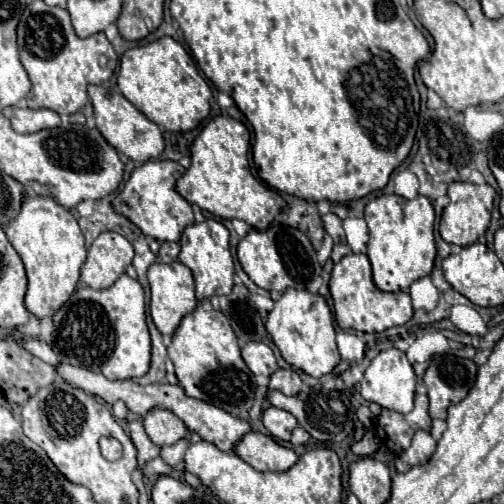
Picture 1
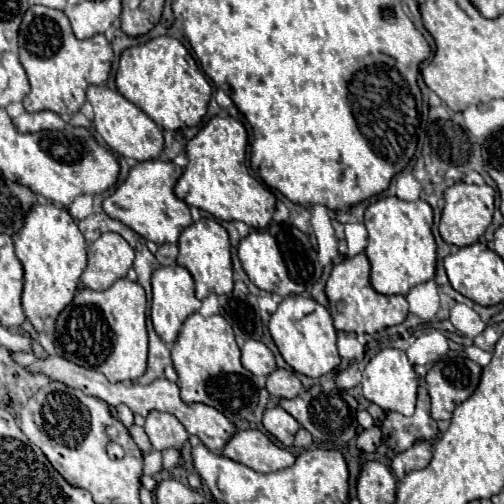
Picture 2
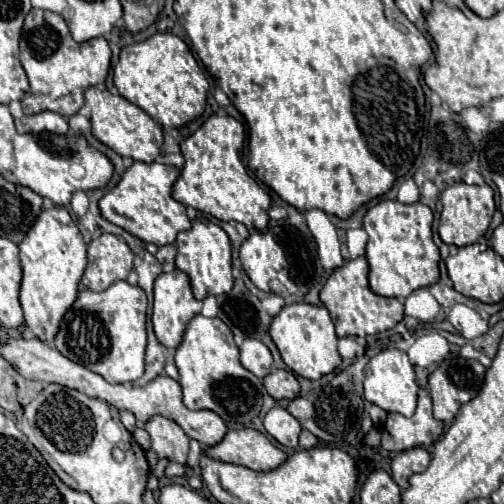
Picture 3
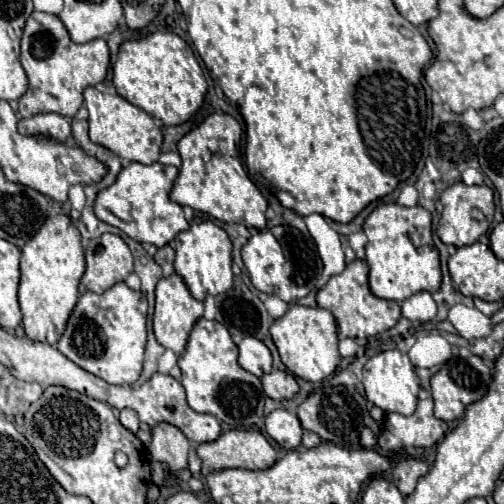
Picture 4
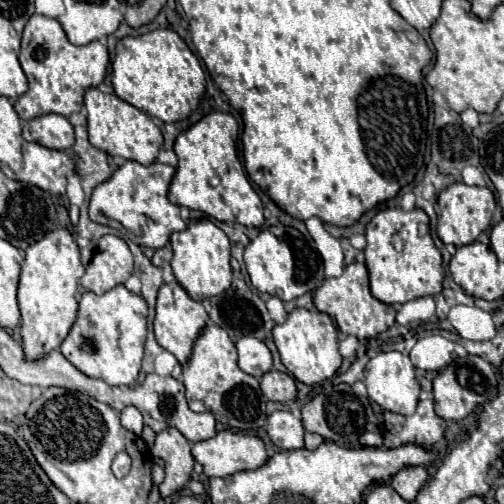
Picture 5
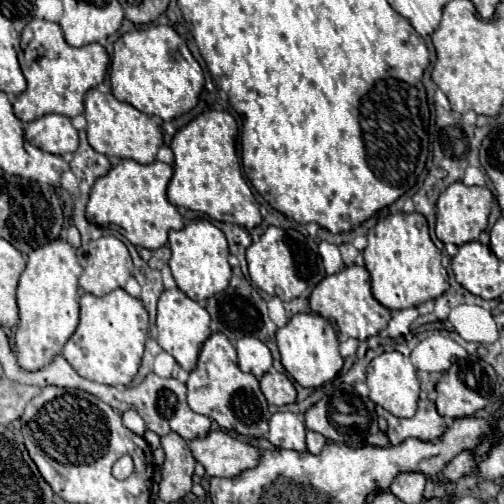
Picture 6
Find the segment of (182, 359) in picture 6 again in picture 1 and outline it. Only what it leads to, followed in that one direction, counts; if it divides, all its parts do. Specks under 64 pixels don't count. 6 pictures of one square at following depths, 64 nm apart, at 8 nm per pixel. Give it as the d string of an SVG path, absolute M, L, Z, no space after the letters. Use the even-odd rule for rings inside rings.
M174 260L172 264L154 262L152 268L148 268L148 282L150 282L150 314L156 324L156 328L164 336L172 336L176 330L176 324L184 318L184 312L190 312L196 308L196 296L194 296L194 280L188 266Z

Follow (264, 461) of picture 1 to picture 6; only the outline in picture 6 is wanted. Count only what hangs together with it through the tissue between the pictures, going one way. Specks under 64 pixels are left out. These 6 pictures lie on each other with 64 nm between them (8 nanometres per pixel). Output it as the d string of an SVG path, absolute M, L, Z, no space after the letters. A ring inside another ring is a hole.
M224 430L210 432L206 438L196 438L188 442L188 446L208 476L232 478L248 468L254 468L260 460L260 450L256 446L234 438Z

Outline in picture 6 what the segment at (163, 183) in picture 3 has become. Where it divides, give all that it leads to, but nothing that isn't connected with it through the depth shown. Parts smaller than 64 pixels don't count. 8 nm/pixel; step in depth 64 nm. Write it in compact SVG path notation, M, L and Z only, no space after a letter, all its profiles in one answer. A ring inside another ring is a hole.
M122 160L106 176L98 178L92 186L86 216L96 224L116 224L124 236L134 244L148 250L156 250L168 242L168 230L182 228L182 216L178 208L168 202L166 186L172 178L172 166L162 162L138 164L136 160Z

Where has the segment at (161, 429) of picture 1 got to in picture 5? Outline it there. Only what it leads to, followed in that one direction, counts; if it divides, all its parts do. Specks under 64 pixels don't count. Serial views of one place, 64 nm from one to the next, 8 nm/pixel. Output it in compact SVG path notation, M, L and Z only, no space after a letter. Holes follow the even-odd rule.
M166 428L158 432L150 452L154 458L164 460L166 478L160 484L162 498L176 494L188 484L194 466L194 456L190 454L190 442L176 428Z

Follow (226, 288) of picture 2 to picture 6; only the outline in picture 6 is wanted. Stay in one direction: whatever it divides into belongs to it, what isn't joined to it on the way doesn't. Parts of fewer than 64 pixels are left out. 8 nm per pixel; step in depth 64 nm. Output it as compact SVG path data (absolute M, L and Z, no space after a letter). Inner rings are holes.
M192 220L190 224L186 223L182 230L172 230L168 246L172 250L172 258L168 262L172 268L172 276L186 296L196 302L204 302L210 296L228 288L232 268L228 264L230 252L226 236L210 220Z

